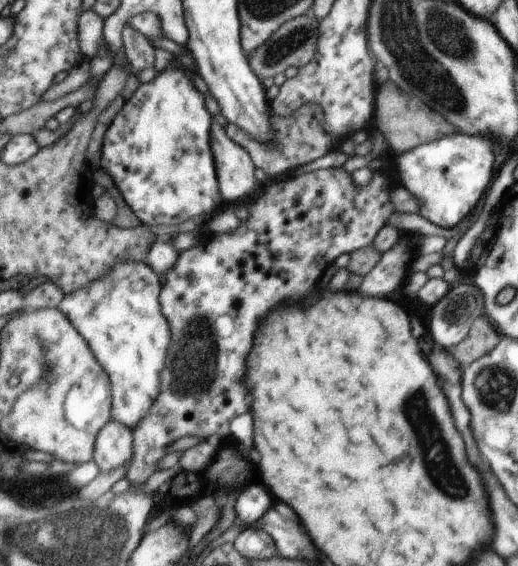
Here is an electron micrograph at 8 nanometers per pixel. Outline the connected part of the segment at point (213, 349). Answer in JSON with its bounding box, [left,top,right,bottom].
[126,166,397,490]

